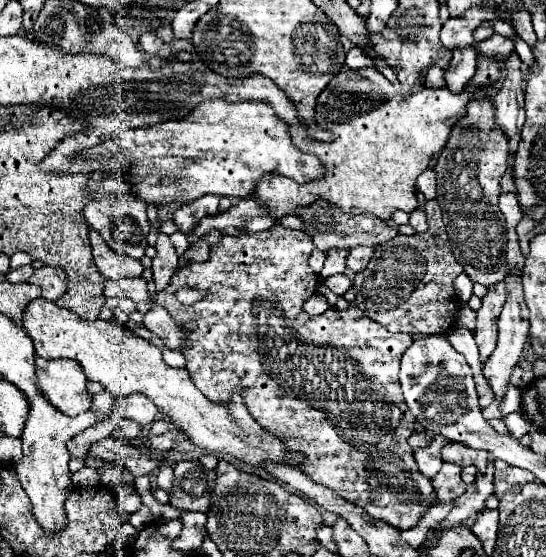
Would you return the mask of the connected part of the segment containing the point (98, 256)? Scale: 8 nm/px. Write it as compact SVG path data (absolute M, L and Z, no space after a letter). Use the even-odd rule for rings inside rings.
M91 230L91 248L93 248L93 260L97 270L109 278L109 280L123 280L123 278L139 278L143 272L143 266L139 260L127 256L127 254L115 254L99 234Z

